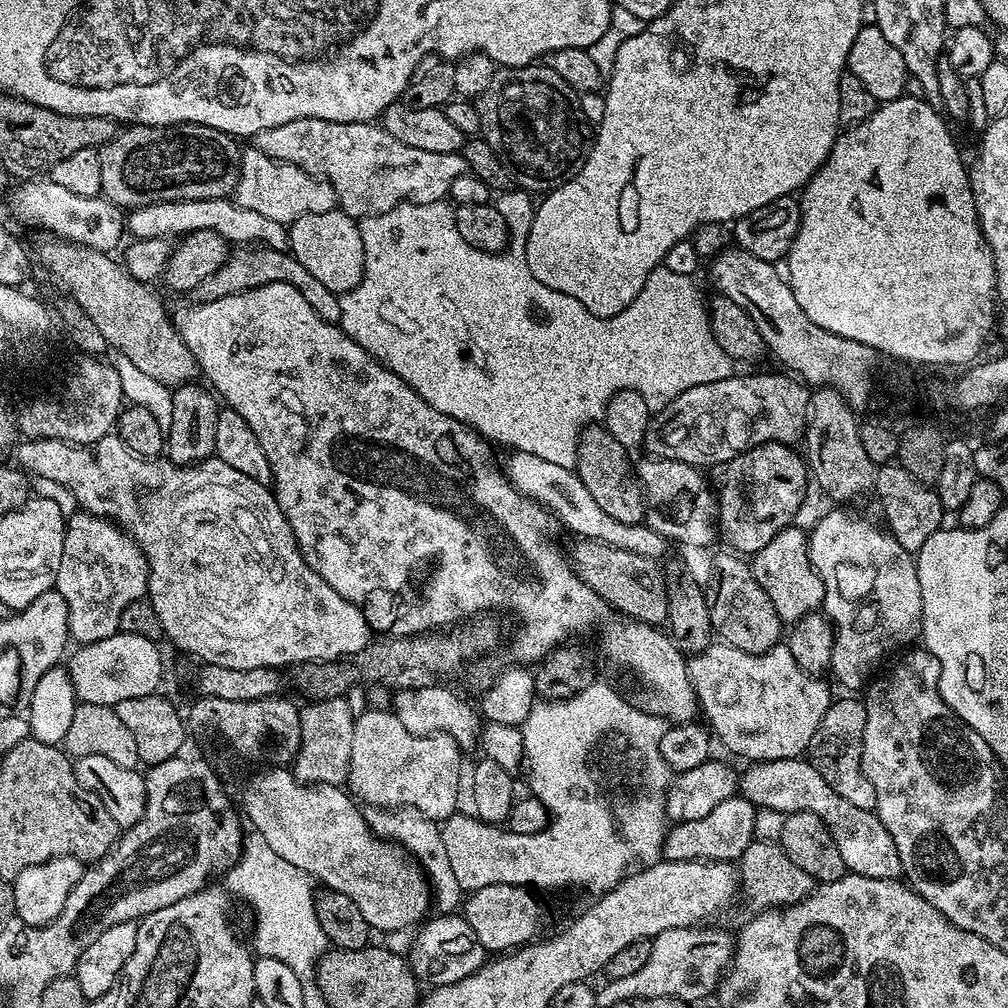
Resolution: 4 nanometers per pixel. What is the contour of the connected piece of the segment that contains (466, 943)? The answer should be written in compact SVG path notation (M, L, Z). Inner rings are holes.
M440 914L437 920L423 925L420 933L411 941L410 963L413 974L428 986L462 982L474 974L486 962L486 951L476 940L475 934L464 918L456 914ZM429 922L429 924L428 924Z

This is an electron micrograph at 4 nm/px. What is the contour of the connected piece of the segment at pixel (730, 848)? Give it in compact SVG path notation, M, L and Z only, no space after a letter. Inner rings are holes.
M739 794L726 802L718 802L706 818L694 818L673 823L664 837L662 856L665 860L722 860L739 861L741 854L755 837L757 807Z

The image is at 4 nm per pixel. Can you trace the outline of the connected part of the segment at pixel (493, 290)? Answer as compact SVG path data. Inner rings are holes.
M401 202L382 214L365 216L359 221L362 245L365 247L364 277L353 289L340 296L340 319L338 321L338 327L351 340L358 342L358 346L366 349L372 359L379 360L394 375L405 380L434 410L438 410L447 416L452 416L456 420L461 420L463 424L471 426L475 431L477 428L481 432L481 434L479 433L481 437L486 436L490 440L497 440L500 444L509 444L512 450L537 455L538 458L542 458L546 462L554 462L557 466L575 469L580 433L585 428L603 421L606 406L616 392L629 388L638 394L642 394L642 398L646 398L649 413L655 414L656 402L658 402L656 394L662 394L662 400L667 400L670 403L674 402L674 398L678 398L678 394L682 394L694 386L702 386L700 380L712 378L713 381L716 381L716 376L721 376L724 380L727 376L733 375L734 361L723 349L716 348L715 336L709 324L709 313L706 311L704 304L703 306L700 305L700 292L696 289L695 283L697 281L693 277L676 274L676 278L666 280L668 296L666 296L664 306L660 310L656 310L658 314L654 318L654 334L648 334L648 336L638 338L638 340L636 338L626 340L626 346L622 346L618 350L610 348L610 346L608 348L590 346L588 342L582 342L582 340L574 338L576 336L576 332L574 332L576 324L570 324L572 318L568 316L568 312L562 310L564 306L562 306L560 292L542 287L534 278L534 274L530 274L528 263L524 257L523 243L517 242L516 245L513 243L511 247L501 251L499 254L483 252L480 248L466 243L462 238L462 234L458 234L455 215L450 211L450 208L448 212L447 207L449 208L449 205L444 202L435 204ZM532 304L537 304L544 311L544 320L539 320L536 317L536 308ZM662 348L674 348L672 350L672 360L674 360L672 362L674 364L672 382L674 384L670 388L662 386Z

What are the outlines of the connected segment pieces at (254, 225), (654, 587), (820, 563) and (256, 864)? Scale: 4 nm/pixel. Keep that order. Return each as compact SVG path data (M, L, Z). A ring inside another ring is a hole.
M232 198L167 200L161 204L147 204L141 208L131 209L127 213L126 228L137 240L145 240L151 236L179 238L194 230L214 230L214 234L222 234L222 238L232 246L257 244L281 250L289 247L289 229L285 225L274 222L274 218L265 218L255 210L246 210L246 206L237 204Z
M591 538L577 539L576 549L572 552L572 560L570 559L570 567L573 572L579 576L586 586L590 586L592 590L601 596L603 601L613 604L618 611L621 612L621 617L639 620L642 624L650 624L660 626L668 619L668 585L664 582L661 569L656 569L658 566L656 560L648 560L642 554L634 554L630 550L622 550L615 548L613 544L604 544L600 540Z
M832 508L811 529L808 556L824 586L823 613L835 627L831 673L846 688L856 690L869 681L874 668L896 647L910 641L920 632L921 584L916 563L894 535L866 520L850 516L845 509Z
M245 842L237 864L225 873L224 880L231 895L236 894L252 902L256 918L255 953L259 957L268 956L285 962L304 985L305 1005L321 1005L323 996L315 986L315 966L327 951L328 941L316 916L316 894L312 892L313 883L309 875L279 857L274 850L270 850L270 846Z

